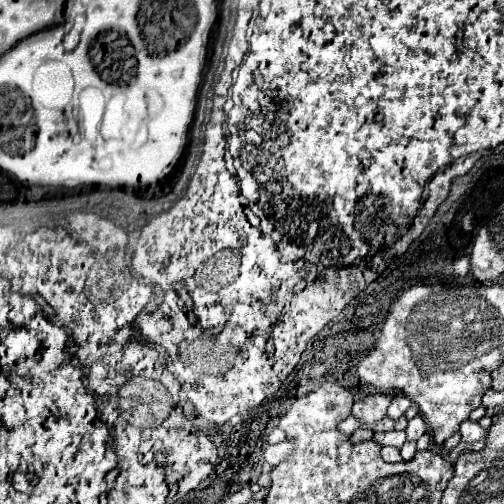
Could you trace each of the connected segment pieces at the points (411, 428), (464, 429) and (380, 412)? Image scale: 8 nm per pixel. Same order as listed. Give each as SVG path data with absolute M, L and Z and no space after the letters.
M414 416L412 420L408 420L408 428L406 428L406 434L408 434L408 440L418 440L422 434L426 432L426 424L420 416Z
M464 420L464 424L460 424L460 432L462 432L462 442L474 442L474 440L478 442L488 436L488 430L484 426L470 420Z
M370 394L364 400L356 402L350 414L362 422L362 428L372 430L382 420L382 416L386 416L390 398L392 398L390 394Z

